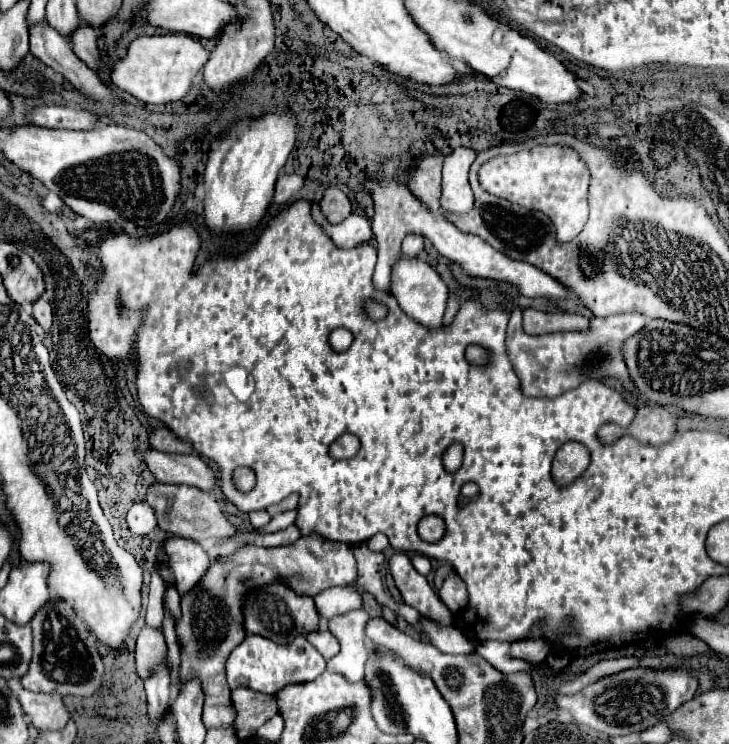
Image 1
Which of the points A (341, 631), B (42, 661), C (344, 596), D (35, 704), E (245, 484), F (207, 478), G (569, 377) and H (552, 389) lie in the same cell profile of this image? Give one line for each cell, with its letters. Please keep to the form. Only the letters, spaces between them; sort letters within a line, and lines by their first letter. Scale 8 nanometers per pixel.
A
B
C
D
E
F
G H

